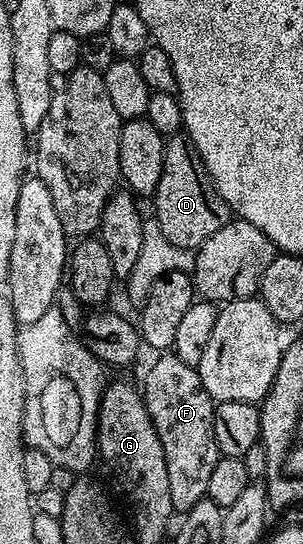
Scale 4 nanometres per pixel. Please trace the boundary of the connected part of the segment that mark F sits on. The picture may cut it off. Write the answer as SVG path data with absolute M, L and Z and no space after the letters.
M161 353L154 359L157 360L150 365L145 375L143 394L147 413L151 413L151 421L163 445L171 505L174 512L184 513L208 496L207 485L211 481L211 472L223 457L215 441L215 400L209 396L207 389L203 389L203 381L196 367L179 361L179 357L172 353Z

